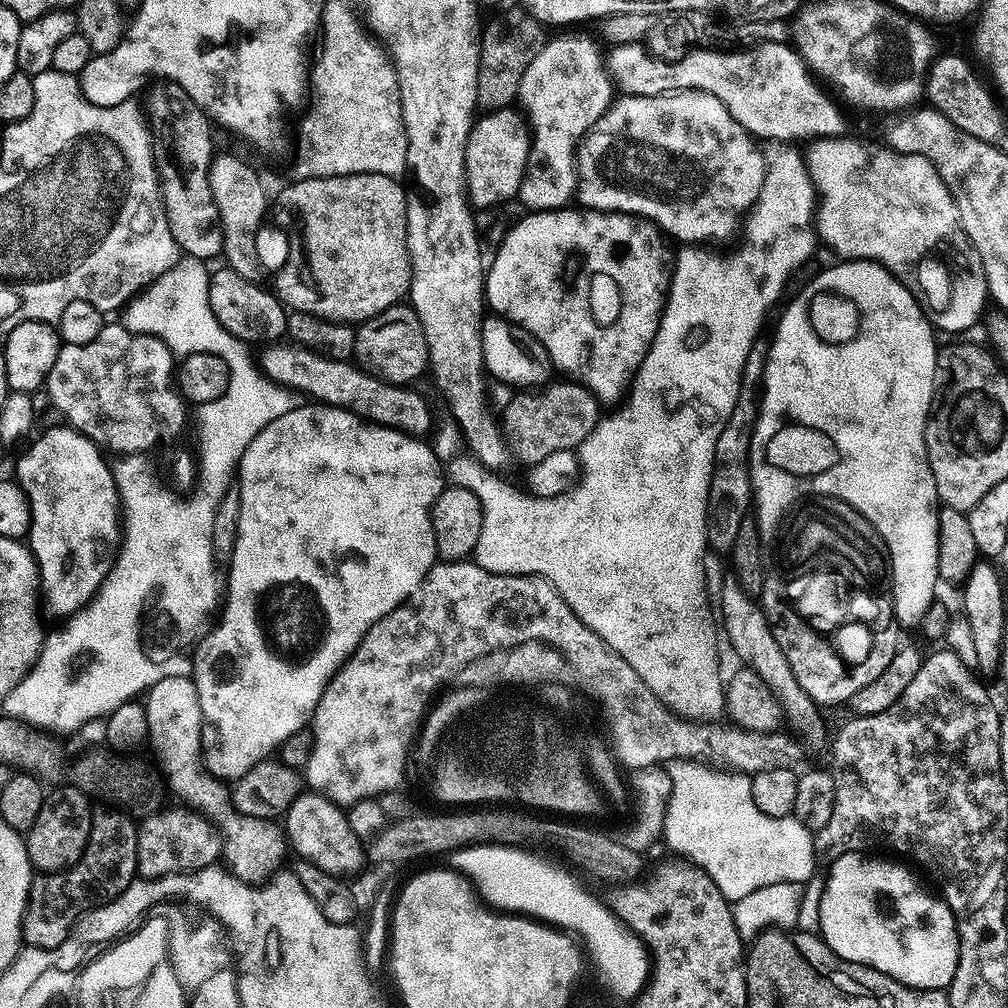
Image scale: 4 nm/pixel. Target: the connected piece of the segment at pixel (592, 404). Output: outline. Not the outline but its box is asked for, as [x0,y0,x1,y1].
[502,382,602,466]

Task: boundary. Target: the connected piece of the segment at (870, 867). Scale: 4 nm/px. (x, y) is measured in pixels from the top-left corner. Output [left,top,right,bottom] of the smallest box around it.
[819,852,960,990]

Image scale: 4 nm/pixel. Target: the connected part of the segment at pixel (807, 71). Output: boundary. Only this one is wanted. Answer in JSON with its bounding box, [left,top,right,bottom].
[606,43,848,142]

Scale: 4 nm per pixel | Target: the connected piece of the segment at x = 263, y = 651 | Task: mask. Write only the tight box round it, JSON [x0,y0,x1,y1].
[190,402,446,782]

